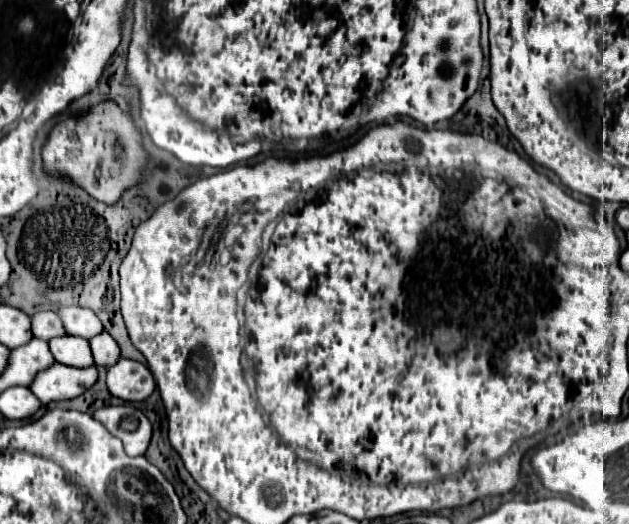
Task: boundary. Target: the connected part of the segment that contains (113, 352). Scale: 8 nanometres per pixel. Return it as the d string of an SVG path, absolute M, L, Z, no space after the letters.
M107 331L99 333L89 343L91 343L93 357L95 357L95 365L107 369L107 367L113 367L119 361L119 357L121 357L119 345L115 343L115 339Z

